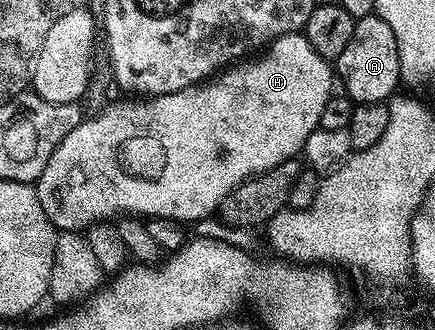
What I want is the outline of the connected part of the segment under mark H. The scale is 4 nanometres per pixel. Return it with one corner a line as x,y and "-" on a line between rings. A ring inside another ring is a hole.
303,33
283,35
269,43
263,53
257,54
247,61
237,62
219,72
215,77
203,83
197,83
195,87
187,87
178,93
170,93
169,95
148,98
128,97
125,98
128,99
125,103
110,104
105,111
98,112
93,119
81,118
79,125
70,129
70,133
66,133
66,137
62,137
62,145
58,145
54,149
50,161
46,161
46,169
42,169
39,179
36,180
34,186
38,193
38,201
42,201
42,209
46,209
46,217
50,217
50,221
60,233
84,233
88,228
99,223
116,221
121,217
147,217
148,219
166,217
167,219
178,219
185,225
191,224
191,219
194,219
193,221
207,220
219,212
220,202
238,185
242,185
244,180
274,169
282,161
297,158
303,152
306,137
310,137
310,133
314,133
320,126
322,108
326,106
326,101
333,93
334,71
329,60
319,55

